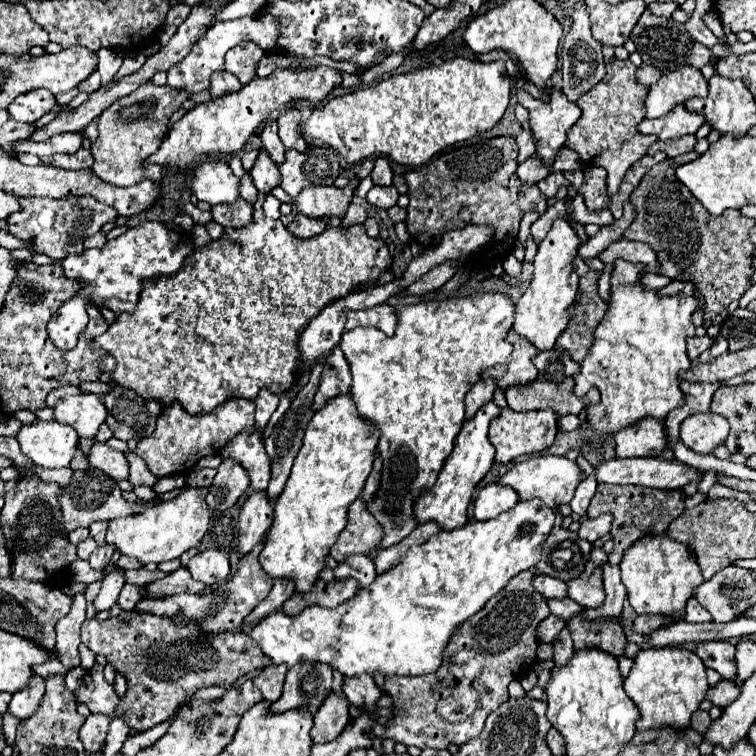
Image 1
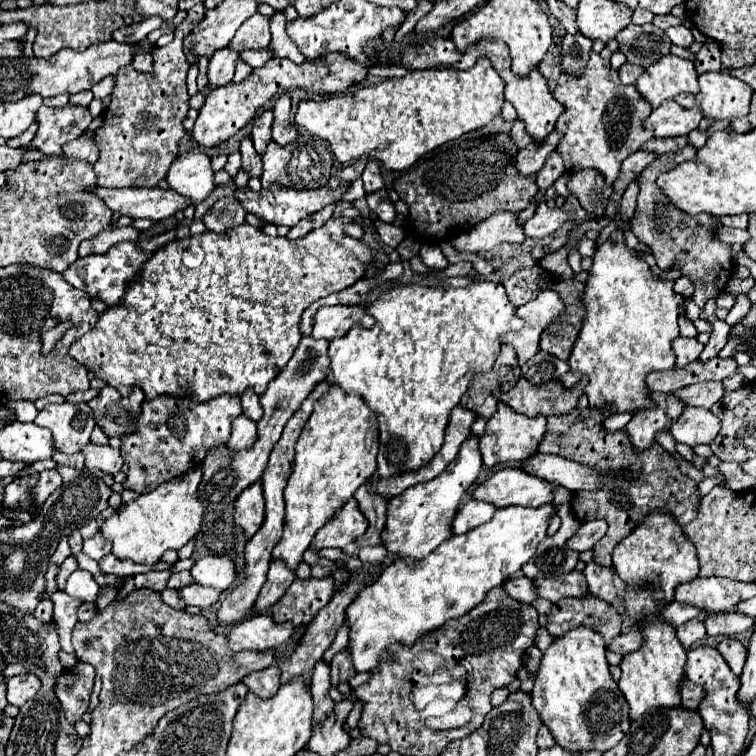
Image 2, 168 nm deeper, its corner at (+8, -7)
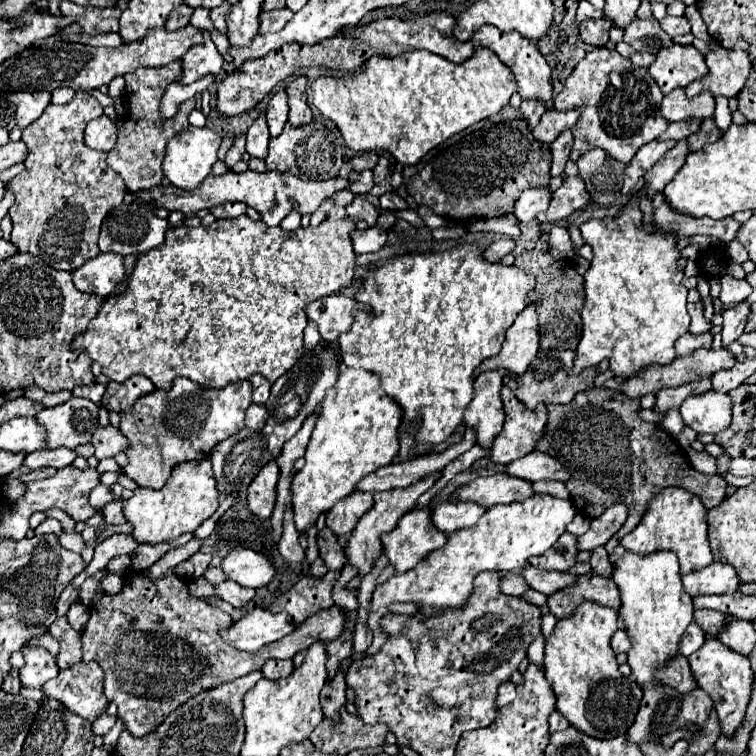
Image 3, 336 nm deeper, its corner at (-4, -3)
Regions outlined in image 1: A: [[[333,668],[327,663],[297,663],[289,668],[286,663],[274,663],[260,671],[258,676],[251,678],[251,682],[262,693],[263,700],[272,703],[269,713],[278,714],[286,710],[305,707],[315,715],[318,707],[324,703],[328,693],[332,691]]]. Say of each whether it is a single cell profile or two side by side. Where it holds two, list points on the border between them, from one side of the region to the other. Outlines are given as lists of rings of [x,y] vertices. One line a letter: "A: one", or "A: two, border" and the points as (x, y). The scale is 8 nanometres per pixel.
A: two, border (289, 668), (285, 673), (281, 695), (272, 703)

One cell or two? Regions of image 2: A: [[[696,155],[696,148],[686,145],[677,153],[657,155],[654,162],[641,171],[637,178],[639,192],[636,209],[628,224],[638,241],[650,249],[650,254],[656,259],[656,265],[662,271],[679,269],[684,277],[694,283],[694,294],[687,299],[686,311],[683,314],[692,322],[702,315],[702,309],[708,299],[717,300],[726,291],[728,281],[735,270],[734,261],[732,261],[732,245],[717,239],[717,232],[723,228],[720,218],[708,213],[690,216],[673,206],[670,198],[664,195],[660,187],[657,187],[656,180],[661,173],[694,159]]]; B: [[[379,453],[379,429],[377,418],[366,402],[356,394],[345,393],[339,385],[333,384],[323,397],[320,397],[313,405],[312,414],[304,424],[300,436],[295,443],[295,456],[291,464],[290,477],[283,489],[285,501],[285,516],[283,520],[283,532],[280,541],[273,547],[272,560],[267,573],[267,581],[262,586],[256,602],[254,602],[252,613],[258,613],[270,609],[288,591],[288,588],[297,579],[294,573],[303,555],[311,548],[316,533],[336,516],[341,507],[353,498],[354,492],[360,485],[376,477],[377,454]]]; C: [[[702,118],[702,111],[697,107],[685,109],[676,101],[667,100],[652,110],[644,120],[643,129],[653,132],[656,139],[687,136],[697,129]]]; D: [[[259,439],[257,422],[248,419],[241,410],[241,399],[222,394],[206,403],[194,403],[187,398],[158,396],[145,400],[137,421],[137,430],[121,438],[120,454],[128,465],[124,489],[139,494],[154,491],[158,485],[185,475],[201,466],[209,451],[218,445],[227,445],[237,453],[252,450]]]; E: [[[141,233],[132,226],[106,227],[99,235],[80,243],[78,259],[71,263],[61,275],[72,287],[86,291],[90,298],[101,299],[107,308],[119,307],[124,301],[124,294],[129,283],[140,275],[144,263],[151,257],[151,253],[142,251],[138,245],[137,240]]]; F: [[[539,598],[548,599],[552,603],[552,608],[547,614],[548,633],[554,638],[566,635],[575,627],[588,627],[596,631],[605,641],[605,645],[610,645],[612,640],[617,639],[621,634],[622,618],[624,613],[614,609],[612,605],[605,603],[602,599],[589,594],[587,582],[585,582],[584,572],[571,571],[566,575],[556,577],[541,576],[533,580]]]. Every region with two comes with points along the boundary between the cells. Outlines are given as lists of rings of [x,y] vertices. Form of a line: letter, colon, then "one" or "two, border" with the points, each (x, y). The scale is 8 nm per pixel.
A: one
B: two, border (272, 560), (280, 559), (294, 572)
C: one
D: two, border (242, 414), (231, 423), (227, 444)
E: two, border (136, 241), (118, 241), (104, 252), (79, 256)
F: two, border (588, 594), (582, 598), (562, 598), (552, 604)

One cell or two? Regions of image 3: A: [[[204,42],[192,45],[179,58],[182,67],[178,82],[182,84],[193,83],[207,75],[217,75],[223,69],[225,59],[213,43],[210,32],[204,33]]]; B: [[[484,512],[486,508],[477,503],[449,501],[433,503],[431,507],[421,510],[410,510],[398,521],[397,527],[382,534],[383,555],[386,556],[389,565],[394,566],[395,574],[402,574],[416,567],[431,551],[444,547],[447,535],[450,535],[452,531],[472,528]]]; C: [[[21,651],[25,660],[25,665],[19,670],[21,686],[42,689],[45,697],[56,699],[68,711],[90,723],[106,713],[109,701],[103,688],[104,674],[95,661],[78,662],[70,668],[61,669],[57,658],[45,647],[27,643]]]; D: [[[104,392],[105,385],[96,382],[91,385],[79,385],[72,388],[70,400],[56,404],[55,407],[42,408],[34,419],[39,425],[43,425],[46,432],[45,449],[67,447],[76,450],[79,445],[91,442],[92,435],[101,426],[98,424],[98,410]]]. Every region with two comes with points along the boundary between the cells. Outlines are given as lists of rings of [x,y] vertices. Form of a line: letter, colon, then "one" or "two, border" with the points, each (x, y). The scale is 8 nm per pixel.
A: one
B: two, border (430, 507), (431, 523), (446, 536)
C: two, border (61, 669), (56, 676), (50, 678), (41, 688)
D: two, border (72, 396), (87, 397), (98, 404)

